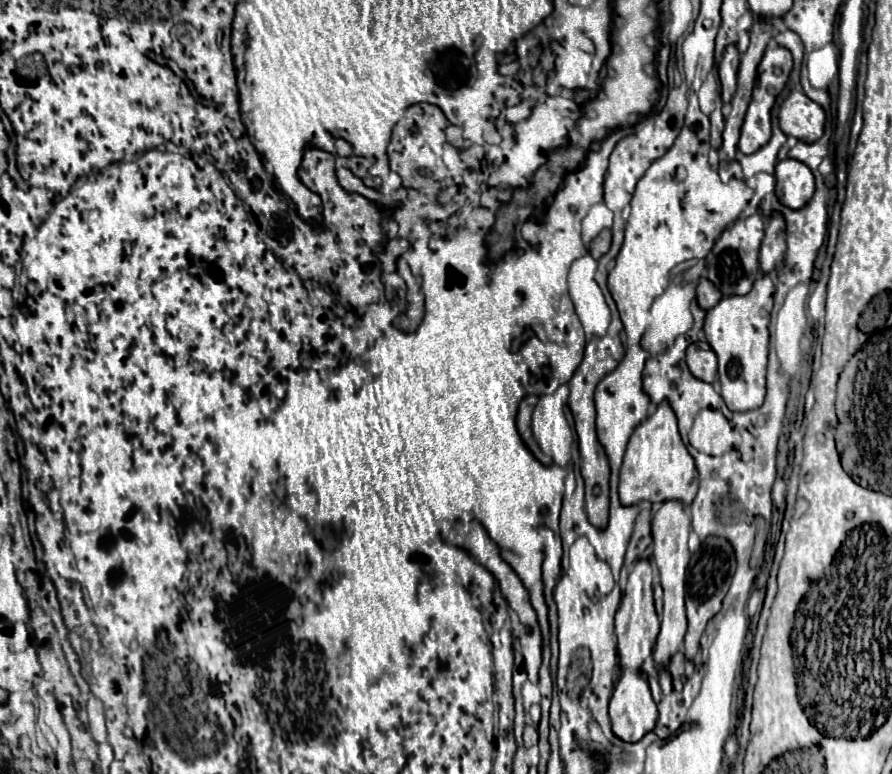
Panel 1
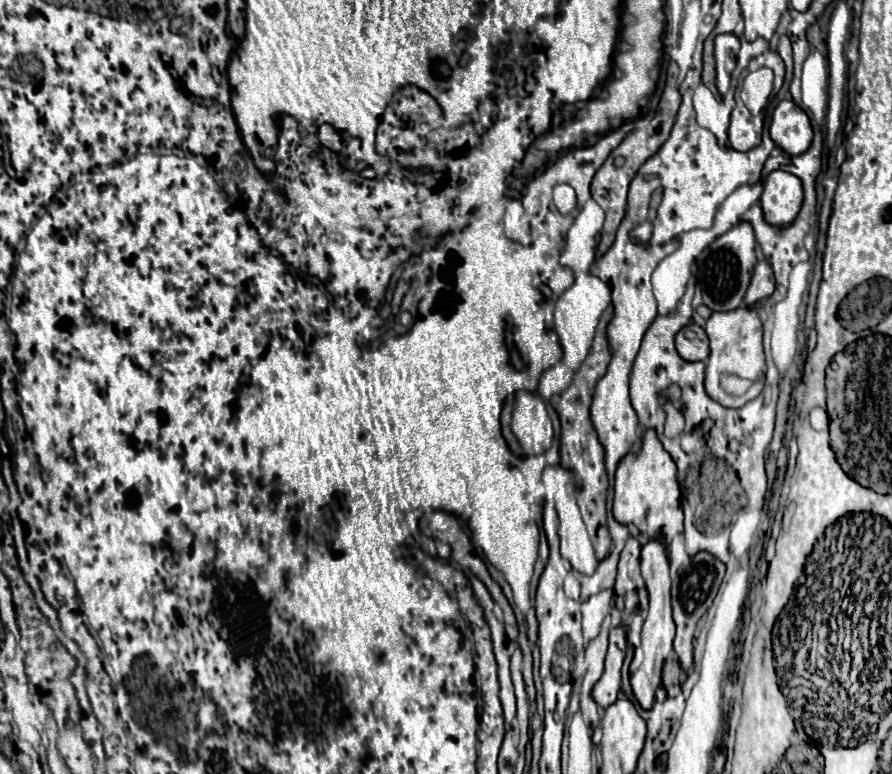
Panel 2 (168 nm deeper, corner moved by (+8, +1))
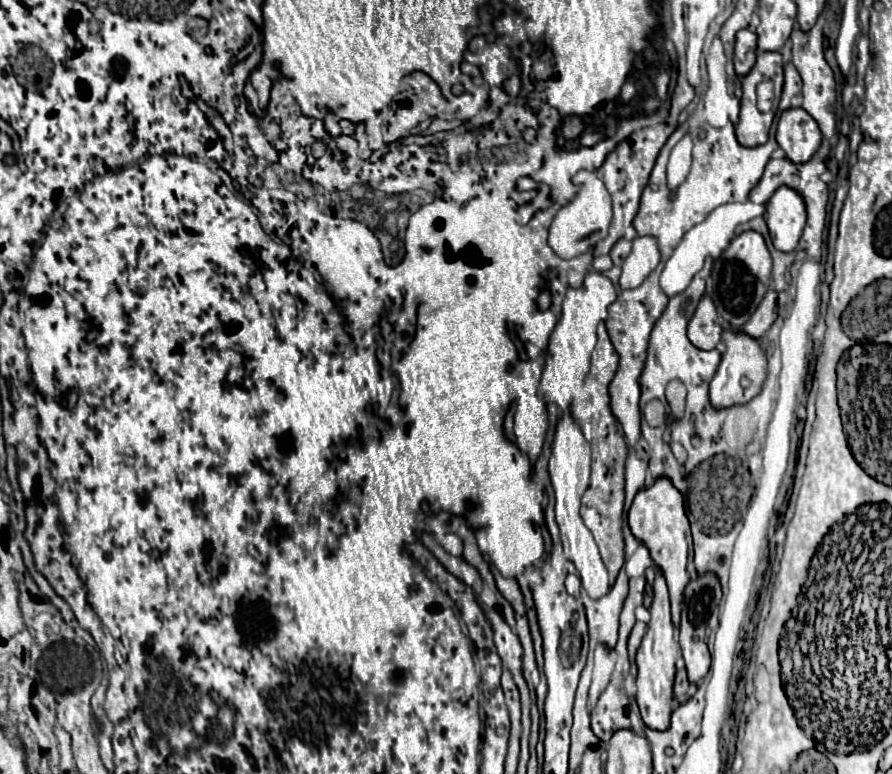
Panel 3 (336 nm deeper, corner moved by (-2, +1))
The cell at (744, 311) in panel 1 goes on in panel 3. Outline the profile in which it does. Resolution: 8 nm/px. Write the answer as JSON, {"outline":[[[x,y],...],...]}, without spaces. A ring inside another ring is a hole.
{"outline":[[[724,331],[722,341],[724,341],[726,349],[722,353],[720,367],[714,375],[714,379],[710,381],[710,403],[714,409],[726,409],[726,407],[732,407],[738,403],[748,403],[750,399],[754,399],[760,393],[762,383],[766,379],[766,357],[764,357],[764,351],[762,351],[762,345],[758,339],[752,339],[742,331],[738,331],[738,333]],[[742,377],[750,379],[748,387],[740,385]]]}

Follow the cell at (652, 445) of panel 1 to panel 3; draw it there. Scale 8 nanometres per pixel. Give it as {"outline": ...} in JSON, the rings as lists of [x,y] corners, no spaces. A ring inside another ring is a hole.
{"outline":[[[658,479],[650,489],[644,489],[636,495],[630,513],[628,523],[636,539],[640,539],[654,561],[656,569],[662,569],[662,575],[666,577],[668,593],[670,593],[670,609],[672,609],[672,621],[674,627],[680,623],[680,611],[682,611],[682,593],[684,587],[690,581],[690,563],[692,563],[692,535],[690,535],[690,523],[684,509],[684,497],[668,479]]]}

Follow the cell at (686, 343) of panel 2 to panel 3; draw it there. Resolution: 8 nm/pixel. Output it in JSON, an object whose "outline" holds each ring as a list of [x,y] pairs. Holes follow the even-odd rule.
{"outline":[[[704,295],[688,323],[688,339],[698,349],[714,349],[722,339],[722,327],[716,321],[718,313],[710,295]]]}

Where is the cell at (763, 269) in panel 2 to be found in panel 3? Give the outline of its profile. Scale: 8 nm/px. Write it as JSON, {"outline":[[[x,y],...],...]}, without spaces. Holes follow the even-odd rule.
{"outline":[[[768,291],[756,313],[742,327],[742,331],[752,339],[762,339],[774,321],[776,321],[776,291]]]}

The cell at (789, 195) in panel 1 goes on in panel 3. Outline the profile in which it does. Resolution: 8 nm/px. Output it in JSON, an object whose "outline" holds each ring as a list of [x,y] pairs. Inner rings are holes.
{"outline":[[[780,187],[766,205],[766,225],[778,251],[794,251],[806,225],[806,207],[802,197],[790,187]]]}

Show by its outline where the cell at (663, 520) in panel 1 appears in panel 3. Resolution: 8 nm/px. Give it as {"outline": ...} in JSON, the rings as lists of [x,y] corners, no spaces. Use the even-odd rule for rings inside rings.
{"outline":[[[656,569],[656,581],[654,581],[654,601],[650,607],[652,619],[648,623],[648,631],[642,639],[642,645],[636,655],[638,663],[638,677],[636,677],[636,699],[640,707],[640,717],[646,727],[654,731],[666,731],[670,727],[670,705],[672,705],[672,683],[674,683],[674,663],[678,657],[678,641],[676,641],[676,629],[670,621],[670,599],[668,599],[668,587],[662,577],[662,573]]]}

